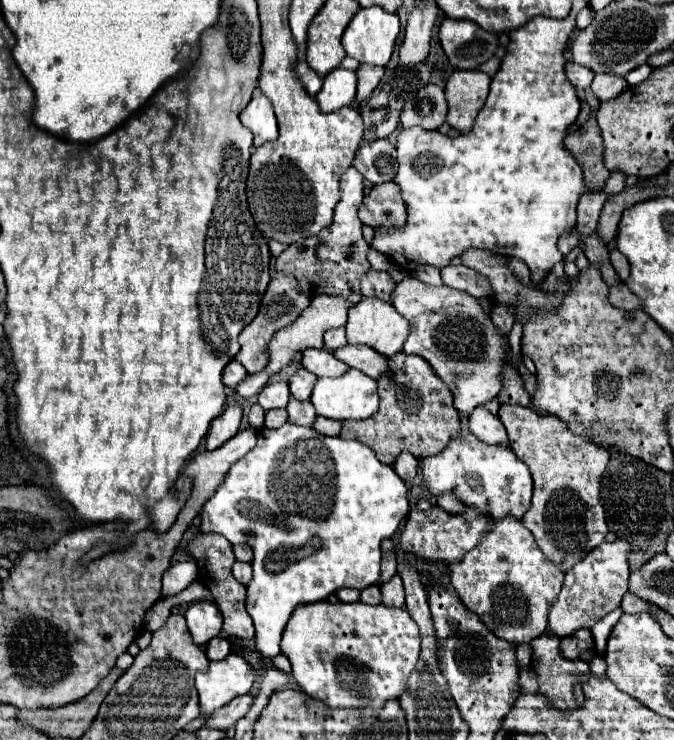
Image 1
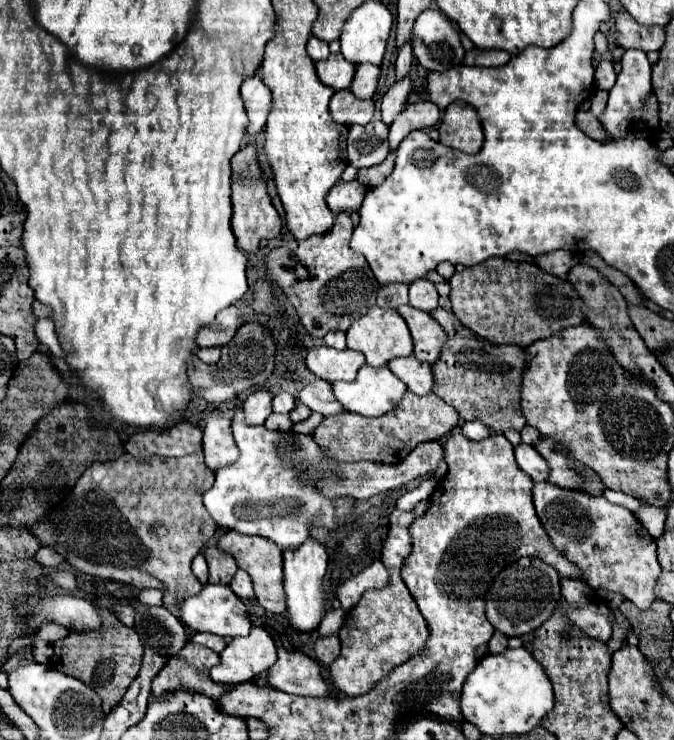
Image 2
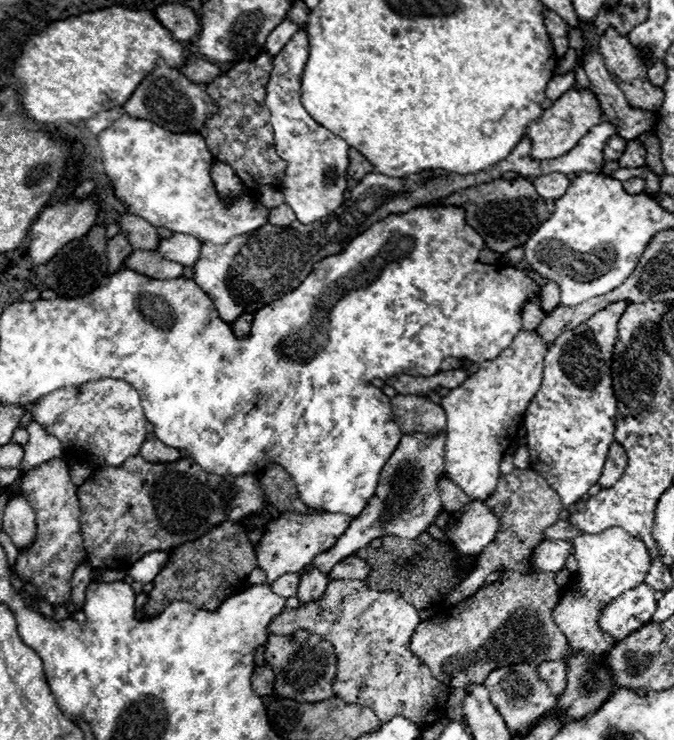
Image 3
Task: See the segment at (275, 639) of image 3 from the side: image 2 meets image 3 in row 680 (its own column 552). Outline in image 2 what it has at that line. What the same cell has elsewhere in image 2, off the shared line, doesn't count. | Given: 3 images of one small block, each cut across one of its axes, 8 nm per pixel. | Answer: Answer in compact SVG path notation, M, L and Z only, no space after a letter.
M490 258L478 266L456 272L450 280L452 312L478 336L494 344L528 346L558 330L584 322L582 300L570 282L542 272L530 262Z

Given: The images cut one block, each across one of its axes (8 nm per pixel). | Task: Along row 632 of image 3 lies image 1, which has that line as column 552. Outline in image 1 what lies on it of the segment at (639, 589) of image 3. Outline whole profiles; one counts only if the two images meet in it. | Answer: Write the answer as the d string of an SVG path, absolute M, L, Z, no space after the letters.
M614 538L612 542L602 542L592 550L582 562L578 562L572 570L566 572L562 592L554 602L548 616L548 630L556 636L564 638L580 628L592 628L598 620L602 620L608 612L620 608L622 596L628 592L628 556L630 546L624 538Z

